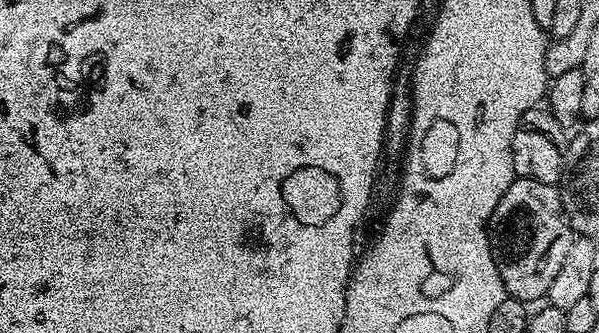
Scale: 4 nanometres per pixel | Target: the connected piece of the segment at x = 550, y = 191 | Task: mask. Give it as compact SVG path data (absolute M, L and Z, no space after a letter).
M513 180L492 215L490 239L505 293L513 300L543 301L574 239L564 218L559 187L533 180Z

